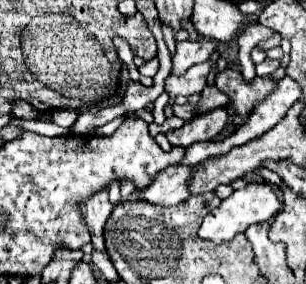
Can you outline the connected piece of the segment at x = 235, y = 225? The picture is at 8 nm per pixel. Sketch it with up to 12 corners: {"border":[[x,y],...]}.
{"border":[[271,185],[233,191],[203,219],[199,237],[215,245],[271,221],[281,201]]}

